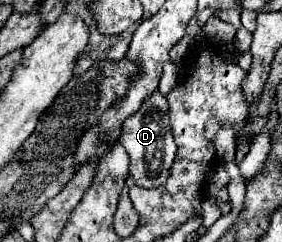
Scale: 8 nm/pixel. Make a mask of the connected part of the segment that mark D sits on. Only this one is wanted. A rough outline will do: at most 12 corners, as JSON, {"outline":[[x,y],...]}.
{"outline":[[156,90],[122,124],[130,186],[160,188],[176,156]]}

